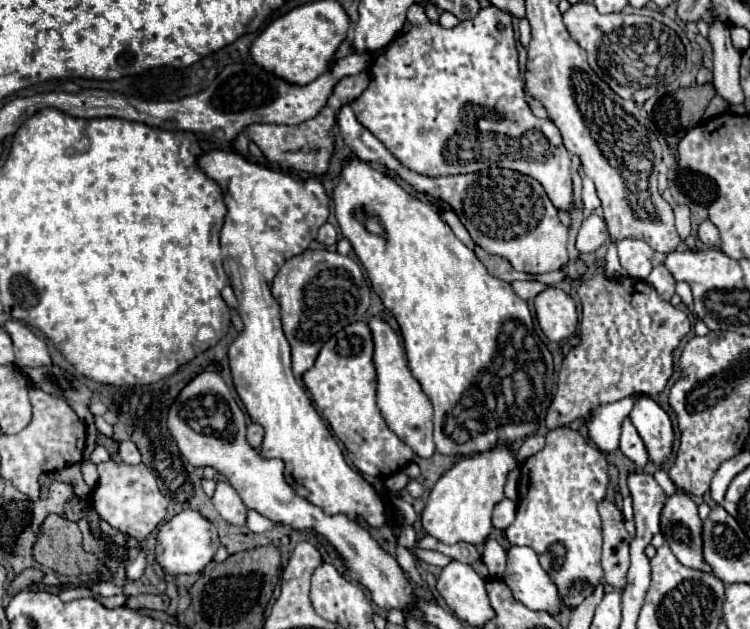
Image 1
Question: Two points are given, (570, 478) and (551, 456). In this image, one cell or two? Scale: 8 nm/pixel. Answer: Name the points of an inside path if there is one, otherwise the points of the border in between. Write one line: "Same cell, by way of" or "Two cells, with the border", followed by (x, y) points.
Same cell, by way of (560, 466)

